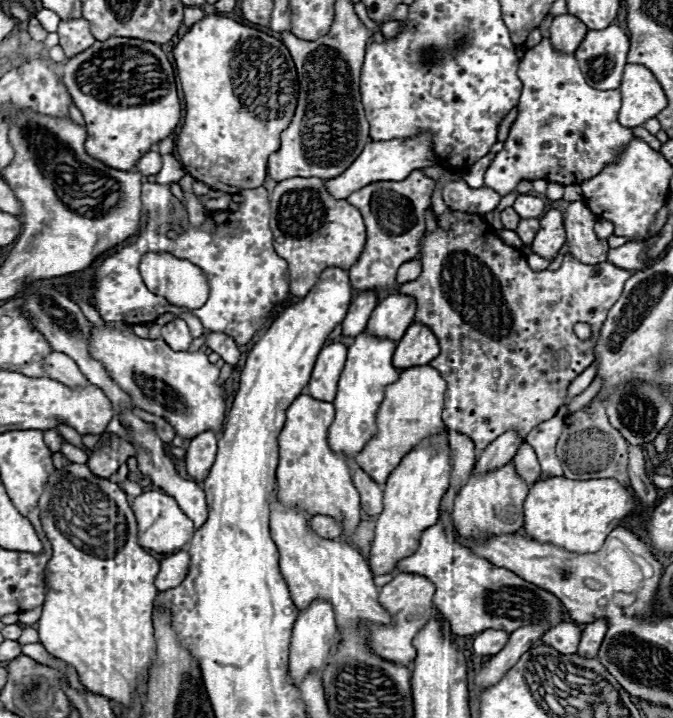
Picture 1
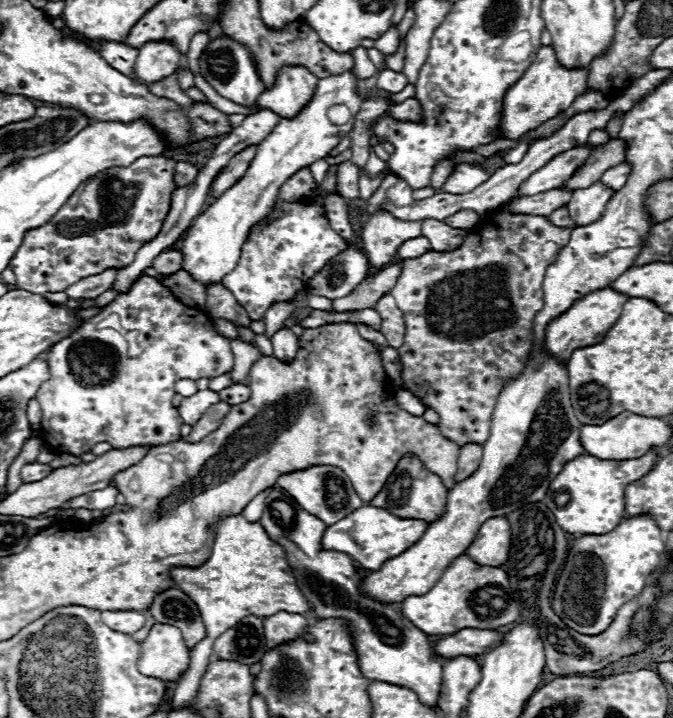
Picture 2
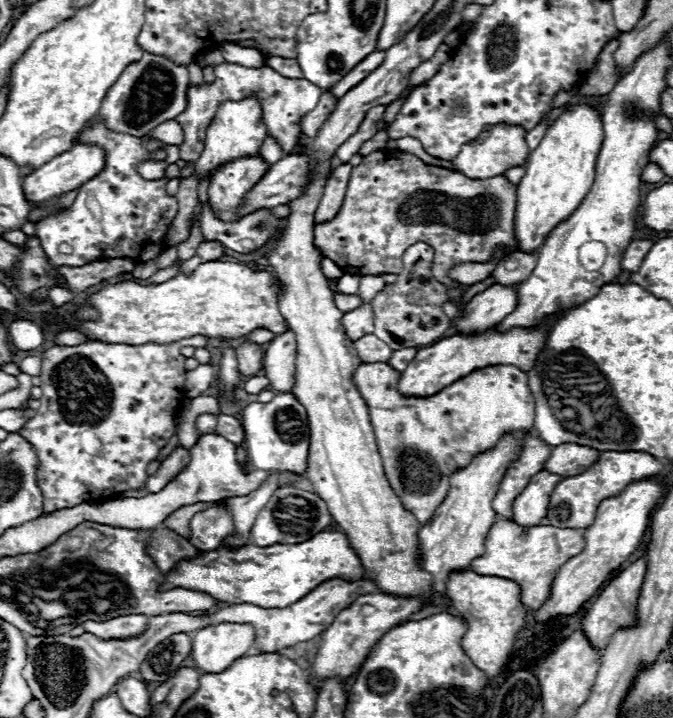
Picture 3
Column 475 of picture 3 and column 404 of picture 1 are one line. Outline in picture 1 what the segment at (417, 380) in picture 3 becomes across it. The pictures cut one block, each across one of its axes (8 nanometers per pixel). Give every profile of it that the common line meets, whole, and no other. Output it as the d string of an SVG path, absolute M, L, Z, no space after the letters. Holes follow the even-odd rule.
M412 324L402 340L396 344L392 358L394 368L408 370L414 366L426 366L432 358L438 356L438 340L424 324Z

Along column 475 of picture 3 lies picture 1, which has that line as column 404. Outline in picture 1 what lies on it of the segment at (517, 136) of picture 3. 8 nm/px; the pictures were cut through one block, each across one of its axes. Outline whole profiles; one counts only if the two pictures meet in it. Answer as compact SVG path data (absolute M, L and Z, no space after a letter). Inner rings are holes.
M420 134L416 138L394 138L394 140L386 140L386 142L370 142L366 144L366 148L362 150L362 154L338 176L324 180L324 186L328 190L328 194L332 194L336 200L346 200L348 194L372 184L372 182L380 182L380 180L404 180L410 172L414 170L422 170L426 166L436 166L436 156L432 154L430 148L430 134Z

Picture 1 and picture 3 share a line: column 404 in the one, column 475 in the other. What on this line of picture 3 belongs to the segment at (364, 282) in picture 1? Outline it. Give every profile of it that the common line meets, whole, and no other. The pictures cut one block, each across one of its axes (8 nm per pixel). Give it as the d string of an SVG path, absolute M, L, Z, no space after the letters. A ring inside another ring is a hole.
M376 150L364 156L362 162L352 168L340 212L332 220L314 226L314 242L326 258L334 260L342 268L344 274L356 276L400 274L406 248L416 242L426 242L434 250L432 270L436 280L444 282L446 286L458 286L458 282L452 282L448 278L448 270L454 264L488 262L496 246L514 244L514 214L516 190L506 180L506 176L474 180L460 172L428 166L414 154L400 150Z

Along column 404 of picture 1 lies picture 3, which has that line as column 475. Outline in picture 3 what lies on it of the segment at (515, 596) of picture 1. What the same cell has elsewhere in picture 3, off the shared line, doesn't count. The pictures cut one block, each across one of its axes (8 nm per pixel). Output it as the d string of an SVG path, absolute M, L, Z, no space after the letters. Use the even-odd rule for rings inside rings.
M496 520L486 536L486 554L478 556L470 562L470 568L476 574L500 576L514 580L520 586L520 600L524 608L536 610L536 606L544 604L548 598L548 590L552 586L552 578L556 570L574 558L584 548L584 536L574 528L554 528L554 526L532 526L524 532L522 526L510 520Z

